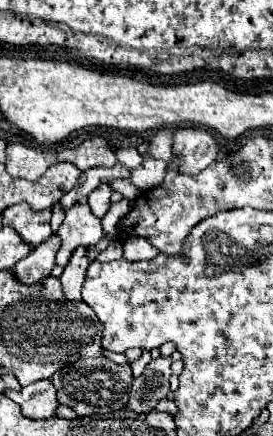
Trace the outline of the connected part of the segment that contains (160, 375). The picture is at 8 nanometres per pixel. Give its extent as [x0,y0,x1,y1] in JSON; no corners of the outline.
[126,358,172,412]

